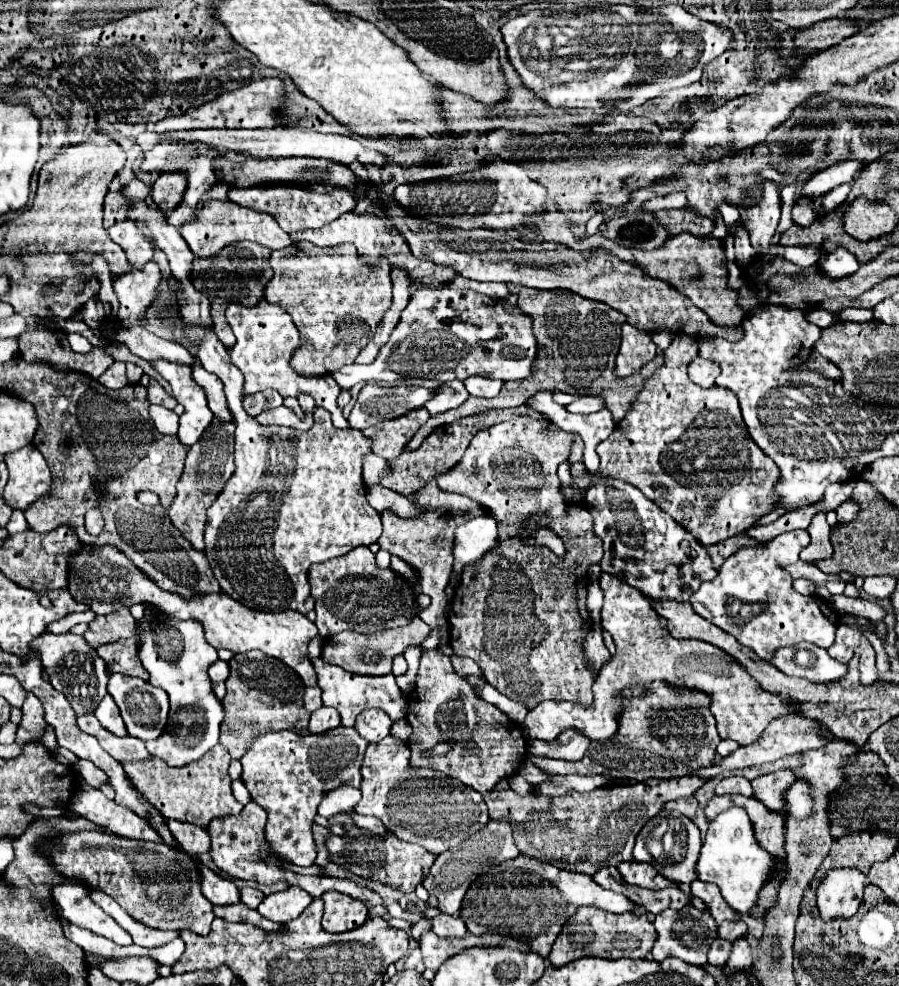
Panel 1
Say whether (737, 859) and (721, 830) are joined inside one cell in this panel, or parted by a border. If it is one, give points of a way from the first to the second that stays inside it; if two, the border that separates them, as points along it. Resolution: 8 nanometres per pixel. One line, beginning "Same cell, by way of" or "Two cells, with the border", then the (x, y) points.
Same cell, by way of (725, 845)

